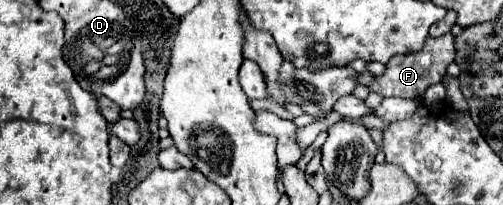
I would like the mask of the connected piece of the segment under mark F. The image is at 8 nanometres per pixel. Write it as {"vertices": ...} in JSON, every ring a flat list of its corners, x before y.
{"vertices":[[450,33,442,37,428,37,424,47,410,55,396,55,388,61,386,71,380,77,374,77,374,81,368,85,368,91,380,93,384,97,402,97,402,99,420,99,424,91,440,83,446,75,446,67,454,61,454,37]]}

